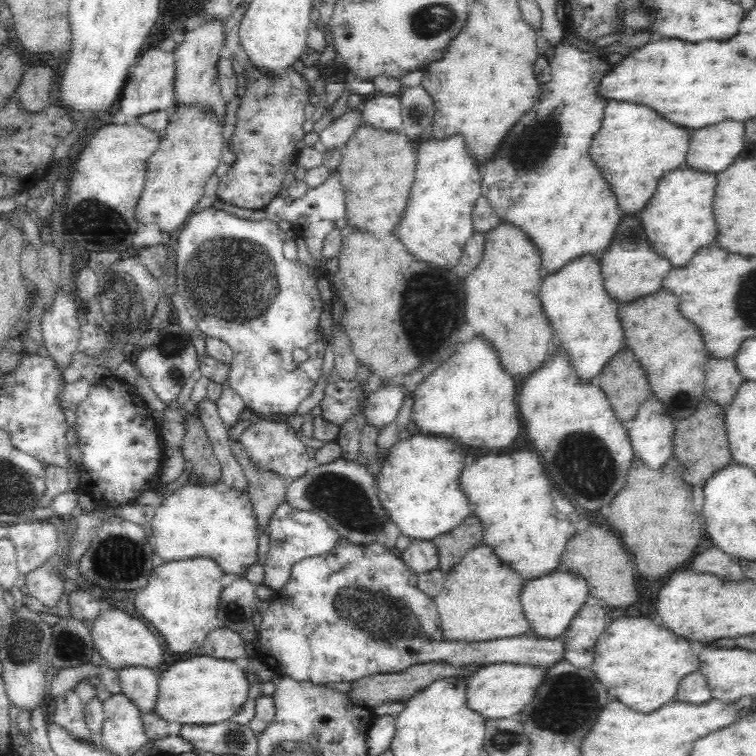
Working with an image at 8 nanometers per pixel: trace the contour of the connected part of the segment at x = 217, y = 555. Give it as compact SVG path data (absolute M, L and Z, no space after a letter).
M193 481L188 482L186 488L182 488L174 496L168 496L158 508L155 508L154 516L147 526L156 539L153 544L154 554L163 564L192 558L209 558L220 567L223 574L244 577L248 567L257 561L258 535L256 535L256 520L251 499L235 490L230 490L222 481L214 488L202 482L197 484Z

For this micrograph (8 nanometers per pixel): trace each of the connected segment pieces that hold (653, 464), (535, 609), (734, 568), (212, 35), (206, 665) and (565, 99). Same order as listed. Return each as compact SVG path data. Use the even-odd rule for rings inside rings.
M654 396L640 407L639 414L623 424L634 459L650 470L660 470L673 460L675 427L656 403ZM658 414L658 416L656 416Z
M561 567L552 576L538 578L526 582L522 594L520 594L521 605L525 619L537 638L541 640L562 639L564 632L567 632L576 618L576 614L584 608L588 602L589 586L587 582L579 576L573 576Z
M716 548L714 550L706 550L698 558L694 558L692 564L688 564L688 568L700 574L715 576L725 583L738 583L749 580L748 575L742 569L741 563L728 558L725 552L716 550Z
M204 22L193 31L186 31L184 42L174 50L175 79L173 82L173 108L195 108L205 116L220 118L227 106L216 82L216 62L225 38L217 22Z
M194 656L158 672L157 693L150 714L164 722L210 726L230 720L237 713L249 694L249 685L248 675L234 662L211 656Z
M566 39L562 42L562 47L550 48L546 52L552 78L550 82L539 84L539 97L534 108L530 108L530 112L520 120L516 132L512 132L512 138L504 142L498 158L478 170L481 195L489 200L494 215L501 224L507 224L527 236L538 249L541 258L539 277L542 281L552 274L558 274L564 266L578 258L594 256L599 259L610 250L621 222L615 198L585 154L593 134L600 126L603 106L606 104L596 98L593 92L610 63L604 56L596 56L596 52L584 53L568 44Z

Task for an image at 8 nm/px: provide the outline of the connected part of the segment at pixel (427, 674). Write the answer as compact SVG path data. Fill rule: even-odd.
M420 664L410 668L406 673L399 674L372 674L350 681L350 686L346 690L345 698L352 705L374 708L387 702L406 702L412 698L416 692L426 690L428 686L432 686L434 682L446 679L466 678L472 671L458 671L456 669L448 669L447 666L441 664Z

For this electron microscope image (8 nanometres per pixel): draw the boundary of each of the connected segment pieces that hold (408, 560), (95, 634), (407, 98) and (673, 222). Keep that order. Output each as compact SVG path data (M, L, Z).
M412 541L409 547L401 552L400 560L405 564L406 570L416 575L436 570L439 563L433 541Z
M109 607L106 610L98 610L91 620L90 626L91 643L97 656L103 658L105 665L110 670L118 670L125 666L156 666L162 660L162 647L156 640L150 628L142 620L119 610Z
M422 84L403 87L398 97L404 123L402 134L406 134L408 138L417 142L420 138L424 138L434 122L436 114L434 99Z
M681 166L660 178L655 193L636 214L647 248L655 256L669 262L672 269L684 266L702 246L712 245L715 226L712 222L711 202L715 184L714 174L704 174Z

